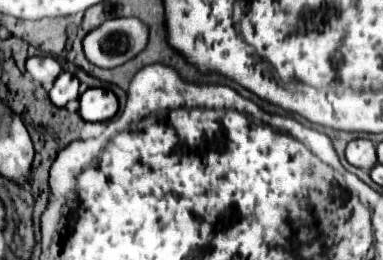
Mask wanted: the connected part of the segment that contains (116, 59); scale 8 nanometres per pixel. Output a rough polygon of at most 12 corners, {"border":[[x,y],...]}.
{"border":[[114,18],[82,46],[100,68],[116,68],[148,44],[148,26]]}

